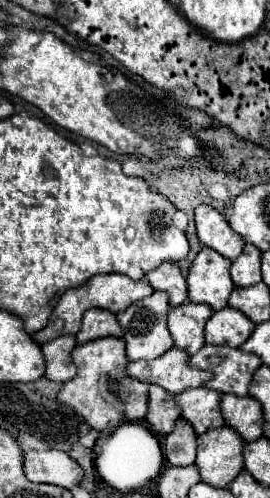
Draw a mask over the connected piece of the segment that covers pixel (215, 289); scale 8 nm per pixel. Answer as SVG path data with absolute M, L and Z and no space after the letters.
M201 248L187 274L189 300L195 304L207 304L215 312L225 308L229 294L235 288L229 276L229 266L231 262L221 258L215 250Z

